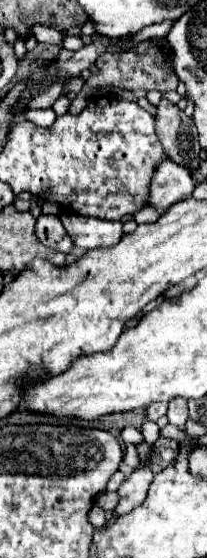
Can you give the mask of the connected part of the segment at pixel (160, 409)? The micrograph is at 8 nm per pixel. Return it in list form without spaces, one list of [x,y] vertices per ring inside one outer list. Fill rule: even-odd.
[[[156,402],[148,406],[146,412],[151,421],[156,422],[160,417],[165,416],[168,410],[168,403]]]

